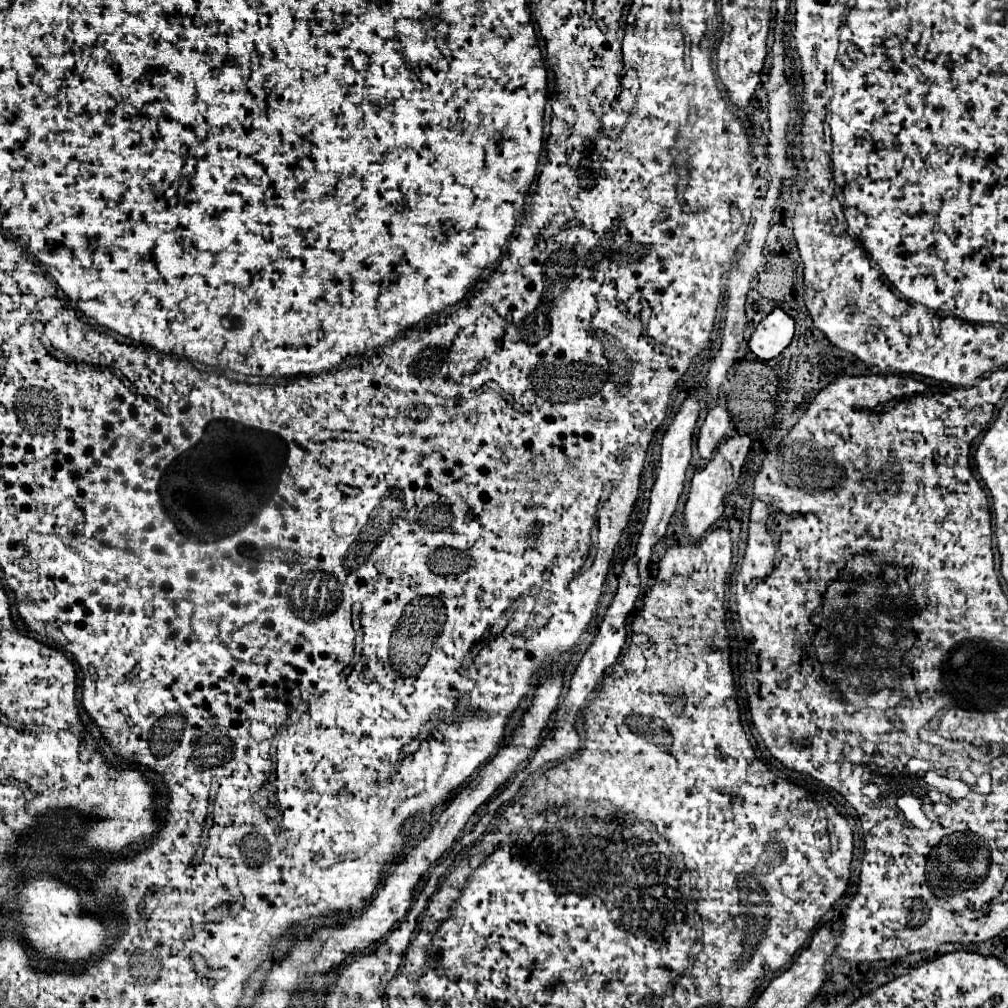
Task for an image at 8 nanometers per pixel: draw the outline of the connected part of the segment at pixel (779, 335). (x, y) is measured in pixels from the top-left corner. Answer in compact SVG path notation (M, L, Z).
M775 308L767 318L763 318L749 338L749 350L759 360L773 360L779 356L793 338L793 318L781 308Z

